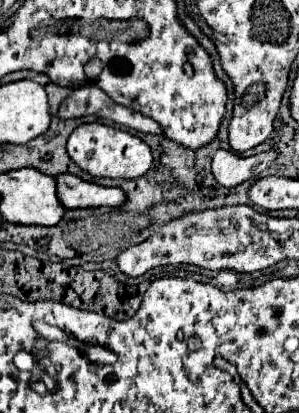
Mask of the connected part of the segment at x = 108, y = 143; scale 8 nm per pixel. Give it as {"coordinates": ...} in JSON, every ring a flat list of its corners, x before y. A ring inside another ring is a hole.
{"coordinates":[[91,122,91,124,81,124,79,128,73,130,67,142,67,152,71,160,91,176,107,176,107,178,139,178,143,176,151,164,153,164,153,154,151,148,139,138,133,136,125,130,101,124,101,122]]}

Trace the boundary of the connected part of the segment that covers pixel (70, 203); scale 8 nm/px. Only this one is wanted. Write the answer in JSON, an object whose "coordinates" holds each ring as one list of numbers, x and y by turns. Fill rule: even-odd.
{"coordinates":[[69,174,57,176,57,196,65,208,121,206,127,202,127,196,121,188,105,188]]}

